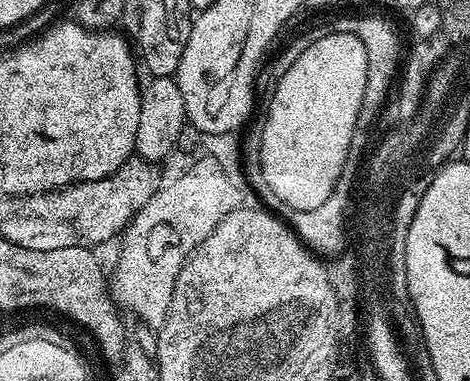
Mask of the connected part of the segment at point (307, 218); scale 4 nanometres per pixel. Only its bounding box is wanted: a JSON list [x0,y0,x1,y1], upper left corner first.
[240,116,358,256]

